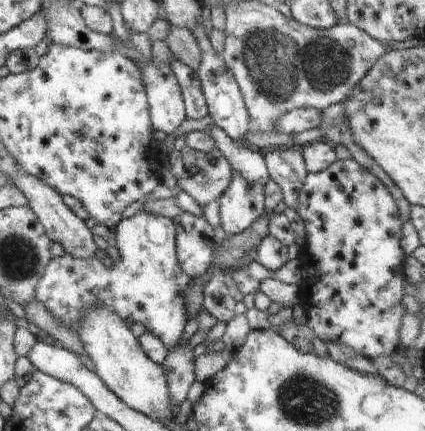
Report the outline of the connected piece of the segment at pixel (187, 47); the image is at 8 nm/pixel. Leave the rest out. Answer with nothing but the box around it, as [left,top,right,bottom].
[165,25,200,71]

